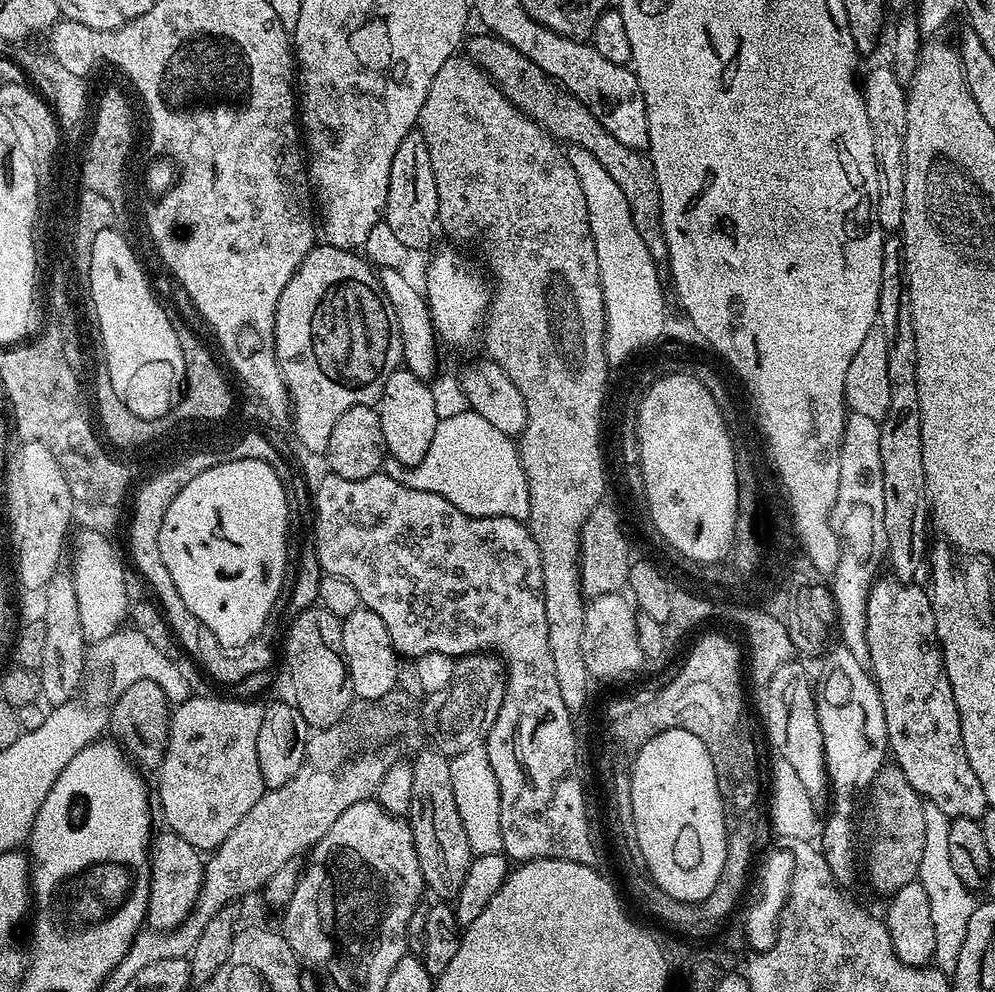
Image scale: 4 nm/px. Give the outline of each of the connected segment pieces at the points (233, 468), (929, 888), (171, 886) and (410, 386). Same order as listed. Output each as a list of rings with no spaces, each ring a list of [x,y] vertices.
[[[240,460],[226,462],[224,465],[211,465],[200,468],[198,478],[190,478],[190,482],[186,482],[186,486],[182,486],[182,490],[178,493],[178,498],[174,498],[174,502],[170,502],[169,509],[165,510],[166,518],[162,518],[162,530],[158,530],[158,550],[162,550],[162,562],[166,562],[166,570],[170,570],[170,578],[174,578],[174,586],[178,586],[178,594],[182,598],[182,602],[186,602],[186,606],[190,610],[190,614],[194,614],[194,618],[198,618],[198,622],[202,622],[206,626],[206,630],[210,630],[210,634],[214,634],[217,642],[226,650],[239,650],[244,648],[256,636],[261,635],[265,631],[264,623],[268,620],[268,615],[272,612],[272,607],[276,604],[276,599],[281,596],[286,588],[286,576],[284,580],[284,571],[289,571],[290,561],[288,559],[288,517],[290,515],[290,505],[288,502],[288,492],[286,491],[285,481],[278,478],[278,474],[274,474],[274,470],[270,470],[270,466],[266,466],[266,462],[261,460]]]
[[[930,804],[930,810],[924,810],[924,845],[922,846],[922,866],[919,882],[930,898],[930,922],[934,922],[935,967],[945,974],[951,974],[958,964],[958,953],[962,942],[966,942],[966,926],[970,926],[970,914],[974,914],[978,900],[973,889],[967,888],[954,874],[949,859],[950,817],[942,814],[938,806]]]
[[[171,830],[163,831],[155,833],[154,851],[150,856],[152,881],[146,924],[154,931],[171,932],[187,919],[198,902],[199,891],[203,888],[205,861],[198,849],[186,842],[186,838]]]
[[[401,366],[390,378],[378,401],[378,411],[382,422],[382,438],[387,455],[407,467],[417,466],[433,441],[438,413],[436,414],[436,396],[431,392],[429,381],[418,378]]]

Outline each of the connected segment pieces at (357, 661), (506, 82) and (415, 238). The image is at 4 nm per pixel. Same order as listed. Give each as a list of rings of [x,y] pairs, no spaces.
[[[361,607],[342,622],[342,650],[348,667],[348,684],[357,700],[382,698],[397,689],[401,657],[390,642],[390,630],[374,610]]]
[[[491,34],[483,35],[467,37],[467,59],[488,73],[500,87],[502,94],[510,98],[514,107],[525,112],[553,140],[564,146],[585,148],[590,150],[590,154],[594,154],[594,158],[598,158],[598,163],[606,169],[606,174],[610,174],[610,178],[614,178],[614,183],[622,189],[622,194],[626,194],[626,202],[630,202],[630,214],[634,218],[634,227],[638,229],[638,234],[642,234],[642,242],[646,242],[653,259],[657,262],[667,261],[658,178],[647,155],[641,149],[618,142],[618,138],[614,138],[614,134],[610,134],[610,130],[606,130],[606,126],[602,126],[602,122],[598,122],[598,118],[594,118],[594,114],[590,114],[590,110],[586,110],[586,106],[582,106],[576,96],[549,78],[541,68],[534,66],[534,62],[530,62],[526,54],[518,54],[518,50],[510,46],[510,42]]]
[[[414,130],[402,138],[402,146],[394,153],[394,162],[390,162],[390,182],[382,220],[394,230],[395,237],[416,254],[430,247],[432,239],[438,236],[438,186],[430,167],[430,150],[426,150],[426,142],[419,131]]]

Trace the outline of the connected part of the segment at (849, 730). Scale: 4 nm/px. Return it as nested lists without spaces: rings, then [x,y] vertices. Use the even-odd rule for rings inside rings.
[[[833,647],[823,657],[824,677],[815,689],[818,726],[822,726],[824,757],[830,785],[832,812],[822,824],[819,847],[837,884],[848,886],[856,876],[856,852],[852,849],[852,799],[872,787],[890,756],[882,698],[871,671],[850,650]]]

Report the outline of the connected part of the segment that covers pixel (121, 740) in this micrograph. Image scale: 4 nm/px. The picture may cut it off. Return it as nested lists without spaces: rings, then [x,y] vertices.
[[[140,681],[118,692],[117,700],[110,704],[108,728],[117,744],[124,749],[133,764],[141,769],[159,769],[168,749],[168,722],[170,703],[162,686],[157,682]]]

